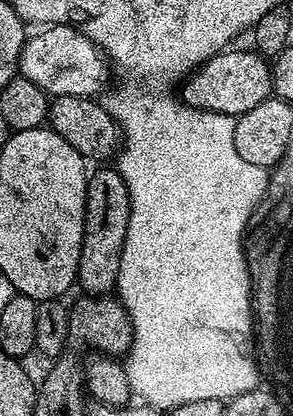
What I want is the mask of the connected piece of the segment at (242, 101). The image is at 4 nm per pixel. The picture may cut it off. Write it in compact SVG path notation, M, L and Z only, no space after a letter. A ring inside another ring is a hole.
M232 47L216 53L211 60L206 61L180 86L180 100L184 104L192 105L194 109L210 109L213 113L225 113L234 119L251 111L251 107L270 100L273 93L270 62L257 51L240 53L237 49Z

